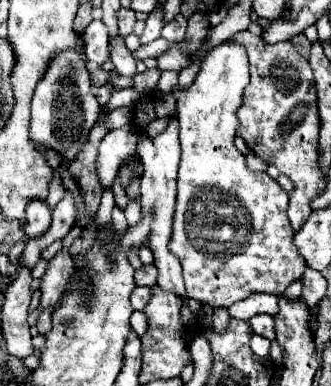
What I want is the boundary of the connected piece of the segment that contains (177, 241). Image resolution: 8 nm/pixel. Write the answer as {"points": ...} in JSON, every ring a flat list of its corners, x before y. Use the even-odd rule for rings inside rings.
{"points":[[222,43,208,51,202,61,200,73,190,87,180,89,176,85,170,91,170,95,176,99,176,111,180,119,182,159,178,169,178,197,168,249,182,263,186,295,190,299,196,299,198,303,206,303,212,307,230,307,256,291,282,295,288,283,300,279,308,267,292,241,294,229,286,215,288,193,266,173,250,171,246,167,244,155,234,145,238,125,236,109,242,103,242,93,248,83,250,73,244,47],[200,249,222,249,222,253,208,253]]}

